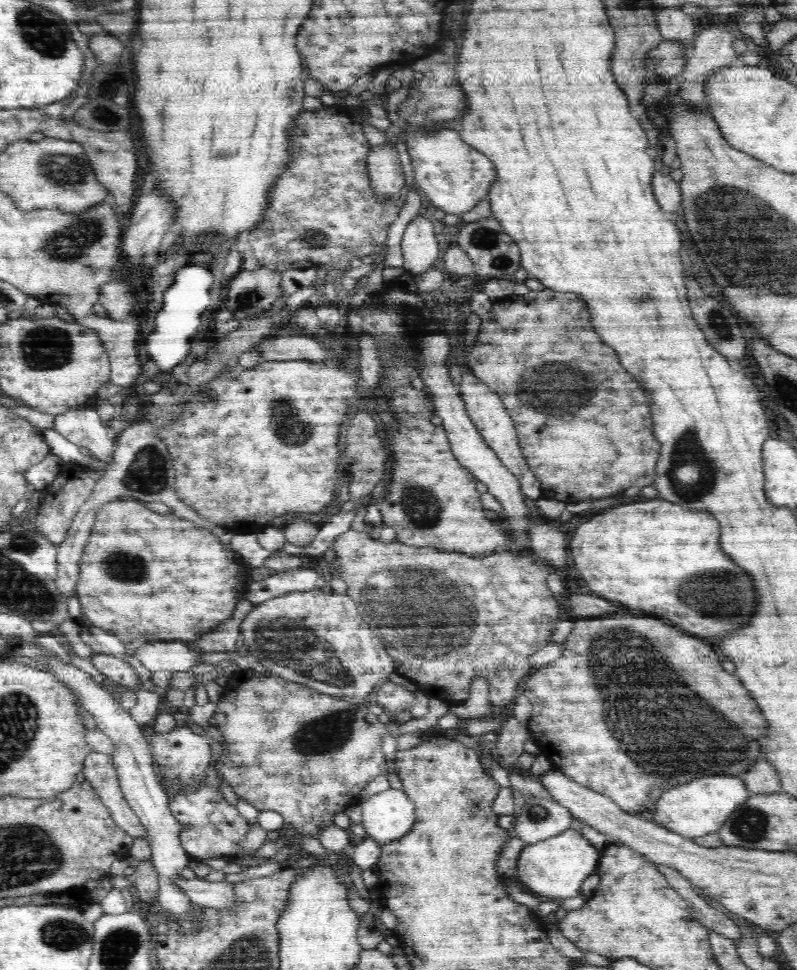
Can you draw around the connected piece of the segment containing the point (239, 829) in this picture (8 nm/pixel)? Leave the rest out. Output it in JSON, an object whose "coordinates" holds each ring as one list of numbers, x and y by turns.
{"coordinates":[[204,782,194,792,167,793,167,798,171,814,180,824,178,836,182,848,191,860,198,862,208,858,233,860,251,827,248,820,240,815,237,806,226,802,222,793,208,782]]}

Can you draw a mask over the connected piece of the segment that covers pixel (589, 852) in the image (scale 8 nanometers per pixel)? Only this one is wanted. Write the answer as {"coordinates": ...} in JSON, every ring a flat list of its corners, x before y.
{"coordinates":[[560,831,542,842,526,844,515,862,516,874,520,874,520,884,524,884,524,888,538,892,542,899,566,900,578,896,584,880,597,874,600,858,601,851,593,847,580,831]]}

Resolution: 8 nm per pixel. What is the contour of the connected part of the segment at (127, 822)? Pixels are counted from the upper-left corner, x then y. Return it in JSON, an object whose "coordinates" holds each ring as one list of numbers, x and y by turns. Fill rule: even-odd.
{"coordinates":[[93,751,84,762,81,779,92,783,96,793,105,802,106,808,109,808,110,815,116,821,118,827,134,839,147,839,146,829,128,805,124,793,122,793,114,758]]}

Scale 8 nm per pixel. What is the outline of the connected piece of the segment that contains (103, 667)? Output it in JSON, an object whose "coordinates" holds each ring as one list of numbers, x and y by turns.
{"coordinates":[[104,653,94,654,93,664,98,672,105,674,110,680,125,686,130,692,140,690,140,676,136,673,132,662,125,662,116,656]]}

